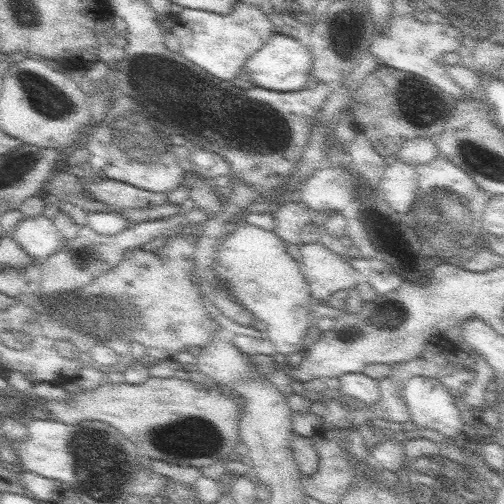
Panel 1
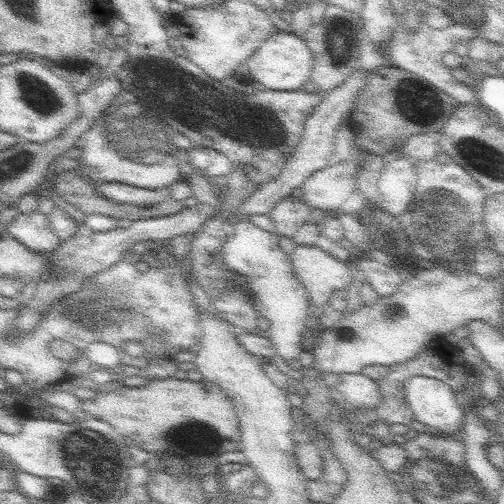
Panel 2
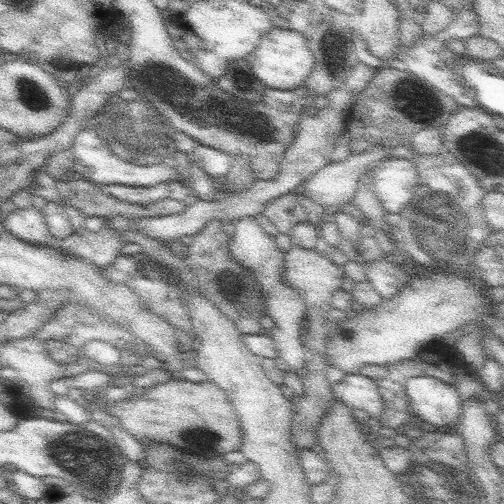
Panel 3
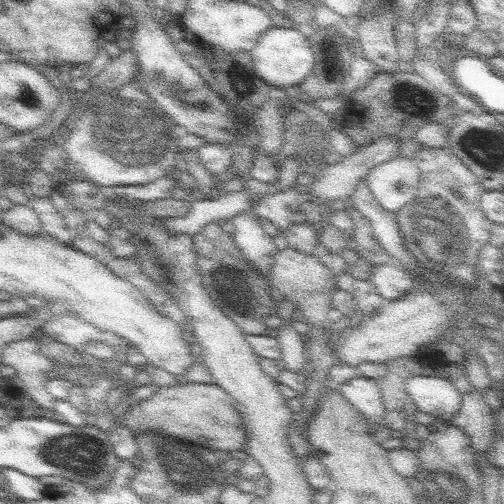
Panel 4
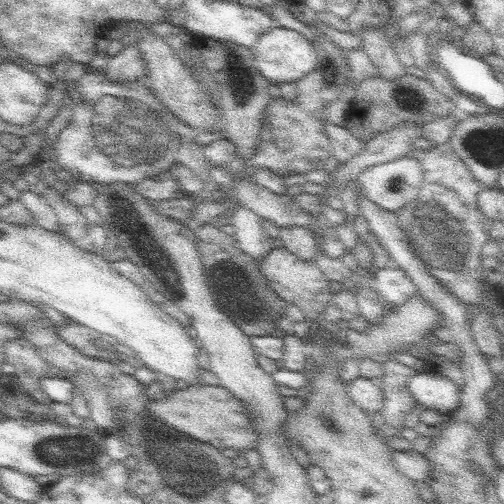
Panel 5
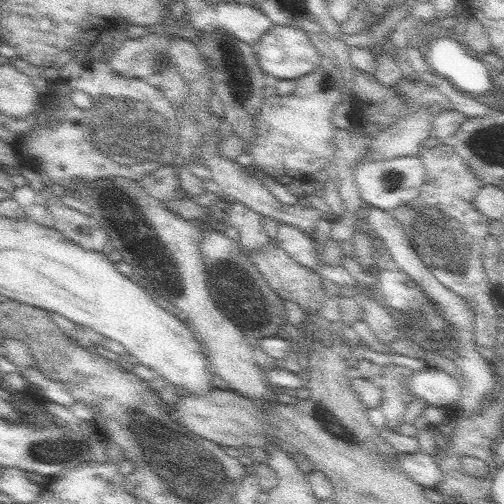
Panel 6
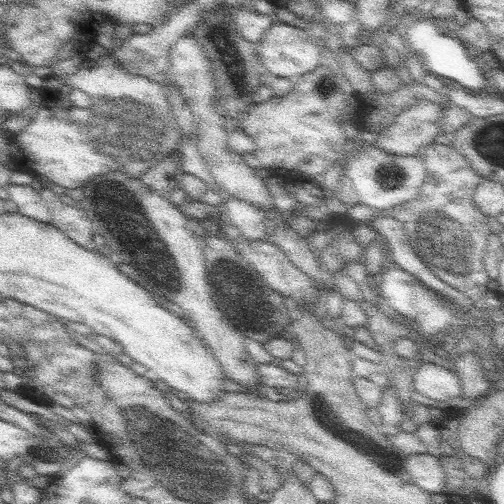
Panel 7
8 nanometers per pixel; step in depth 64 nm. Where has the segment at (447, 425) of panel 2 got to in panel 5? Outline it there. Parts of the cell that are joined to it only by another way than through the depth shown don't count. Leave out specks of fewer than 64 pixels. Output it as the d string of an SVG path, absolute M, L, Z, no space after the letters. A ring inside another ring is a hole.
M433 368L415 372L415 376L409 380L409 392L415 398L415 404L443 412L445 420L449 420L449 414L457 410L461 396L459 386L455 386L451 378L437 374Z

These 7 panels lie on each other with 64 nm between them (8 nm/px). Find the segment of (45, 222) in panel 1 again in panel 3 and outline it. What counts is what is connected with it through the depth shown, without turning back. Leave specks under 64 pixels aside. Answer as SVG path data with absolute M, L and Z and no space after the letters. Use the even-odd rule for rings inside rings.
M33 206L9 214L3 220L3 228L11 232L11 236L31 240L31 244L57 244L57 240L45 228L41 212L35 210Z

